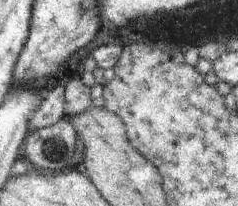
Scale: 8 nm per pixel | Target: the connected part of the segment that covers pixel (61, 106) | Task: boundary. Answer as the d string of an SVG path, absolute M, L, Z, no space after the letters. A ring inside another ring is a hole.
M57 85L53 90L44 92L39 109L33 113L33 117L29 121L31 130L55 125L55 123L67 116L64 94L65 87L63 85Z

